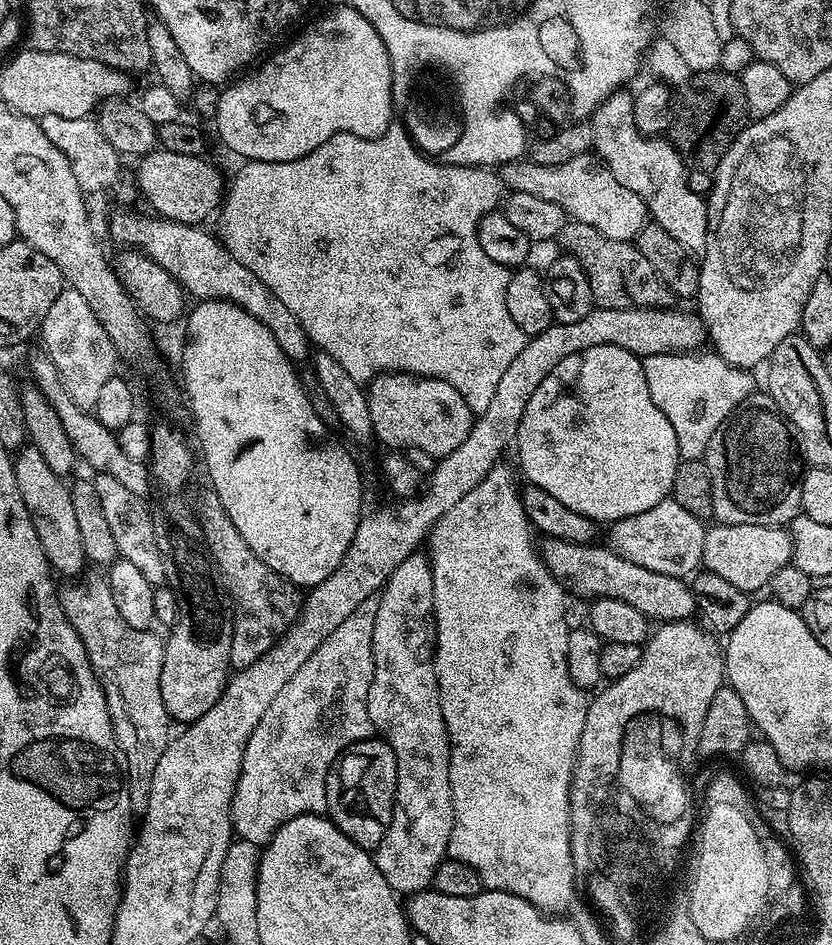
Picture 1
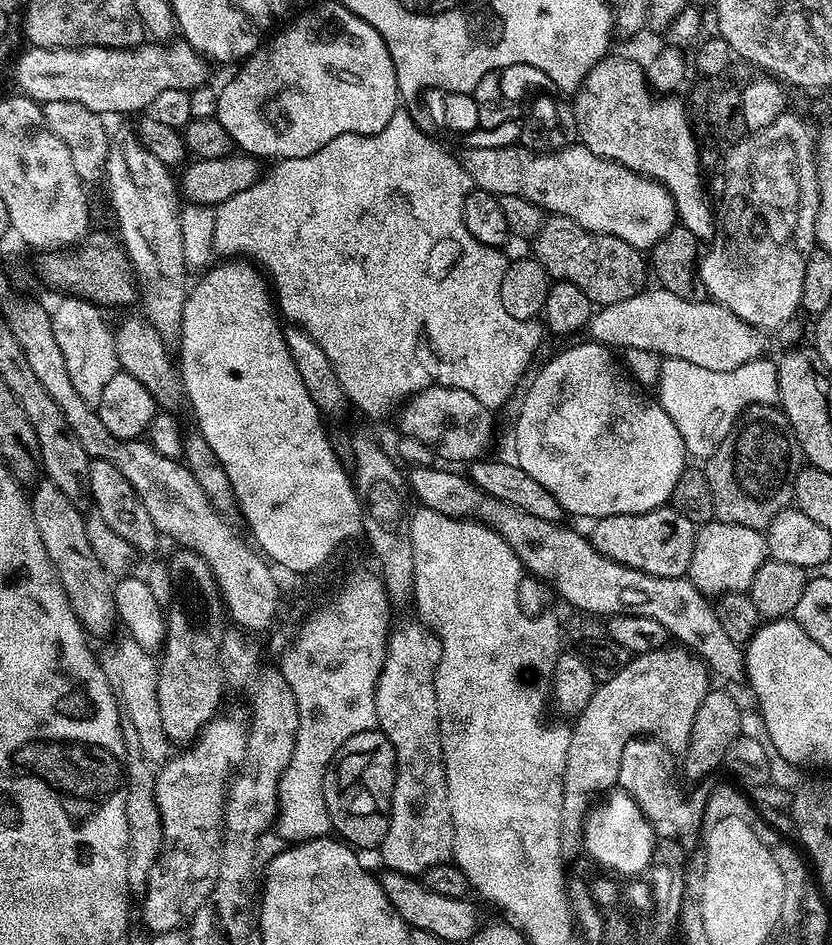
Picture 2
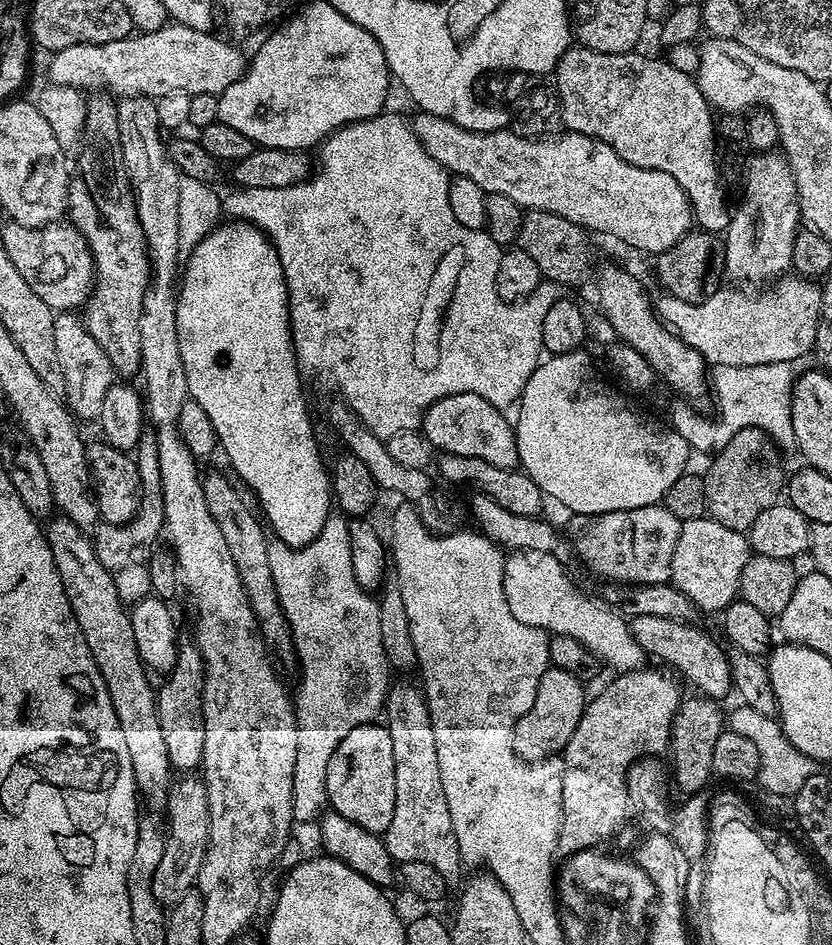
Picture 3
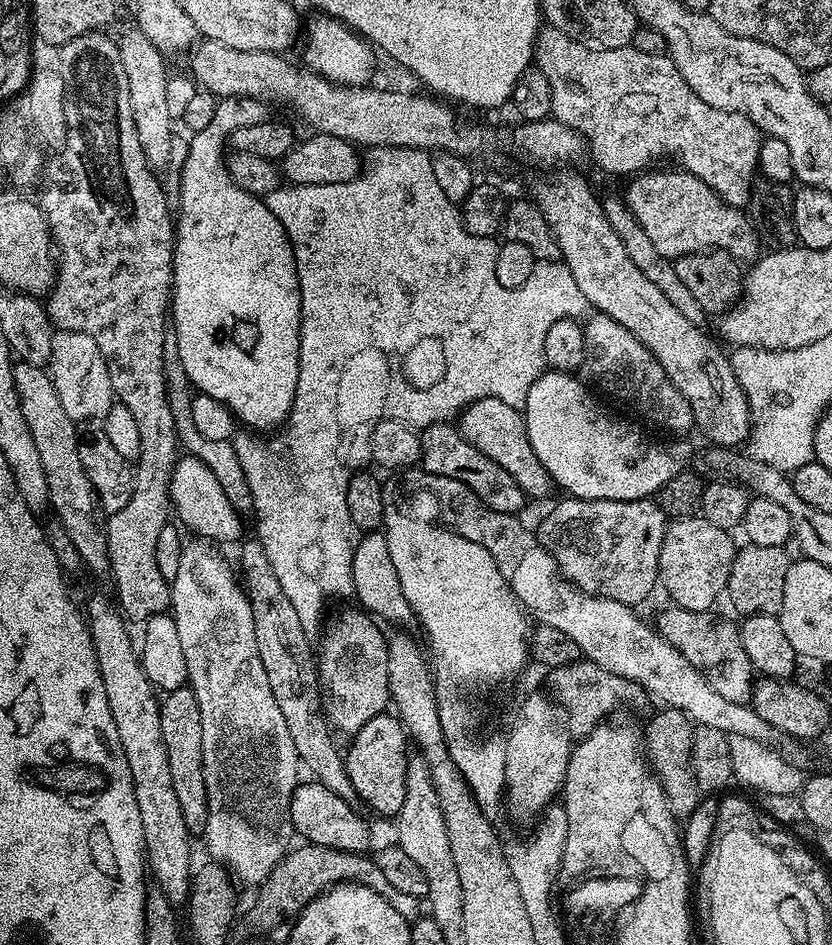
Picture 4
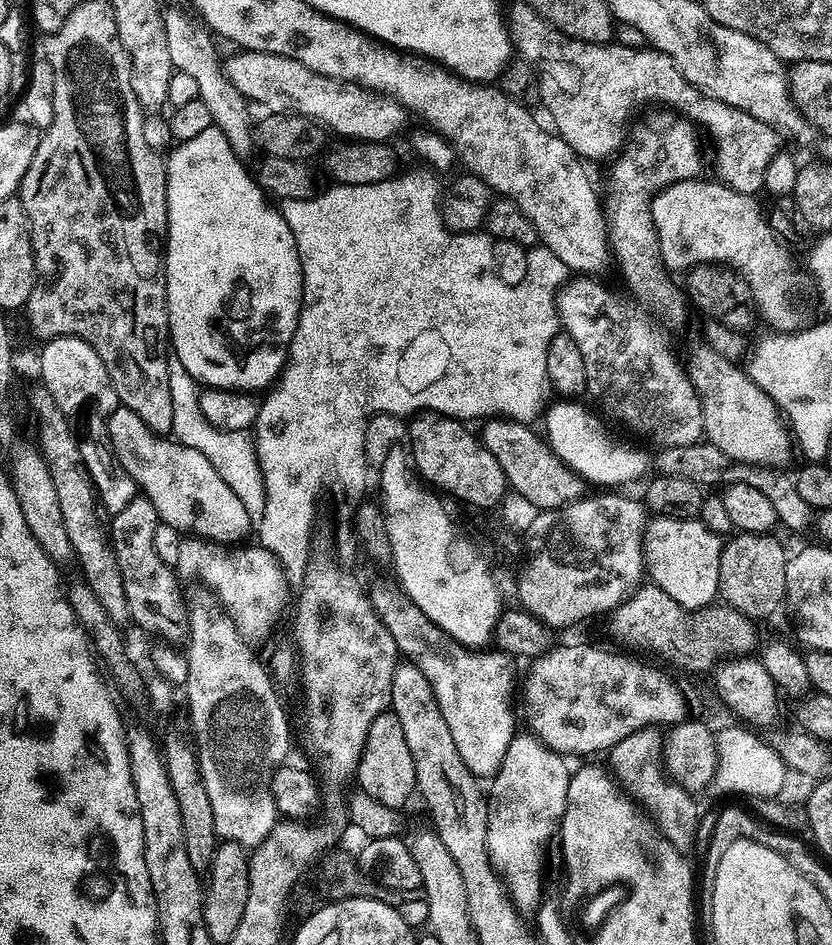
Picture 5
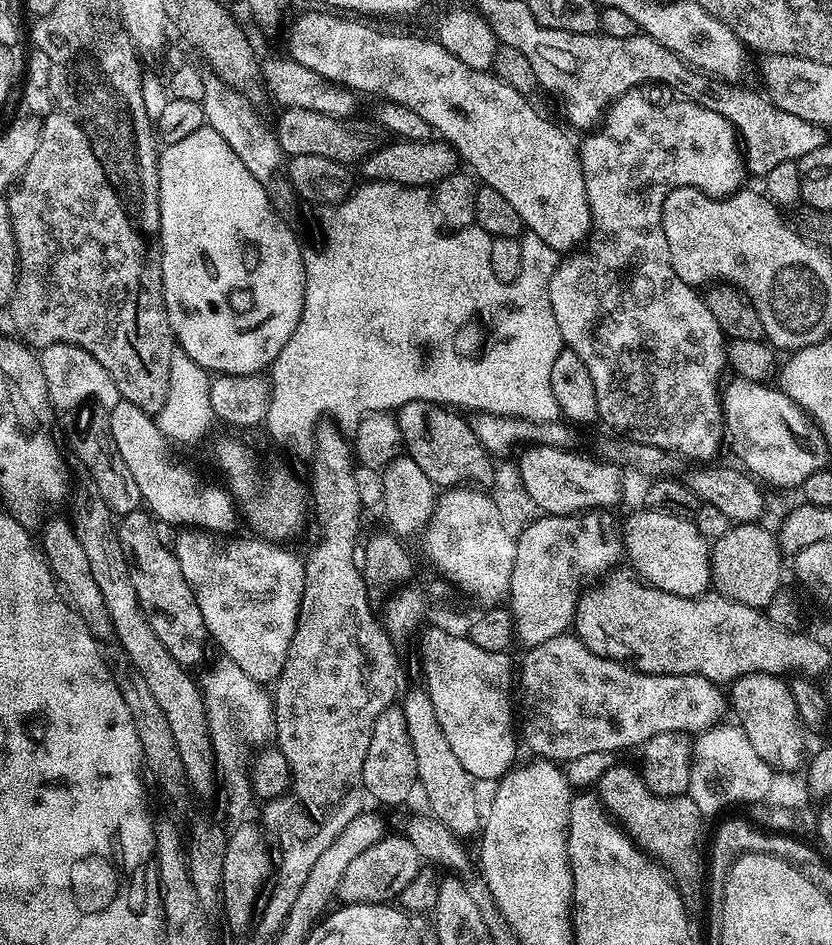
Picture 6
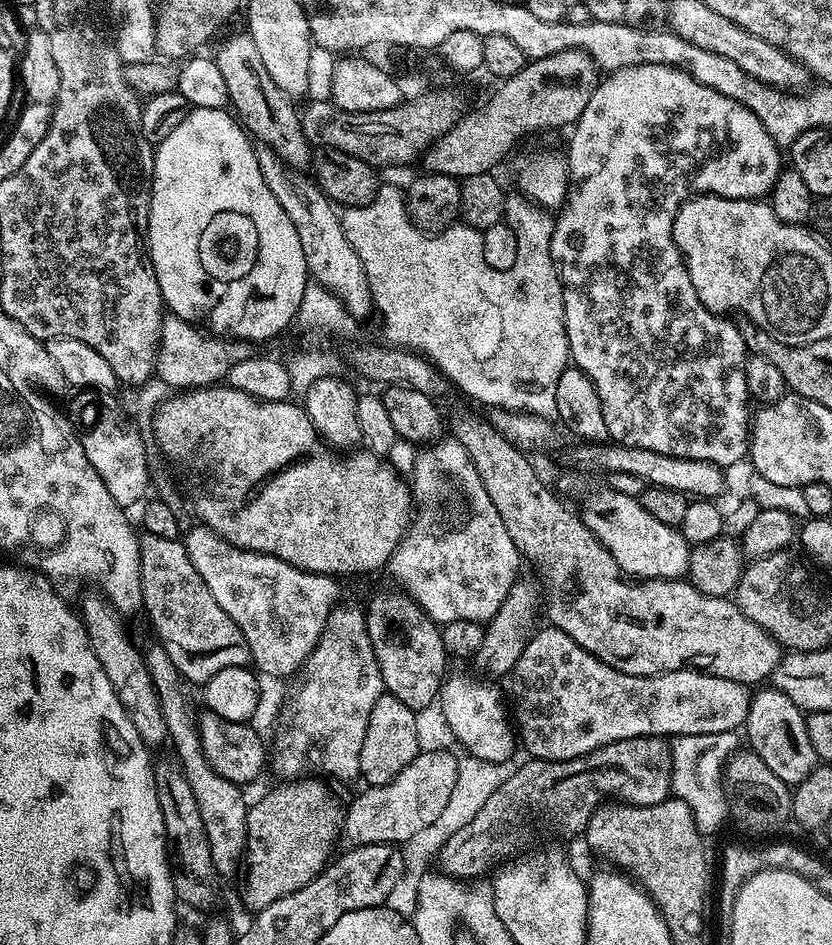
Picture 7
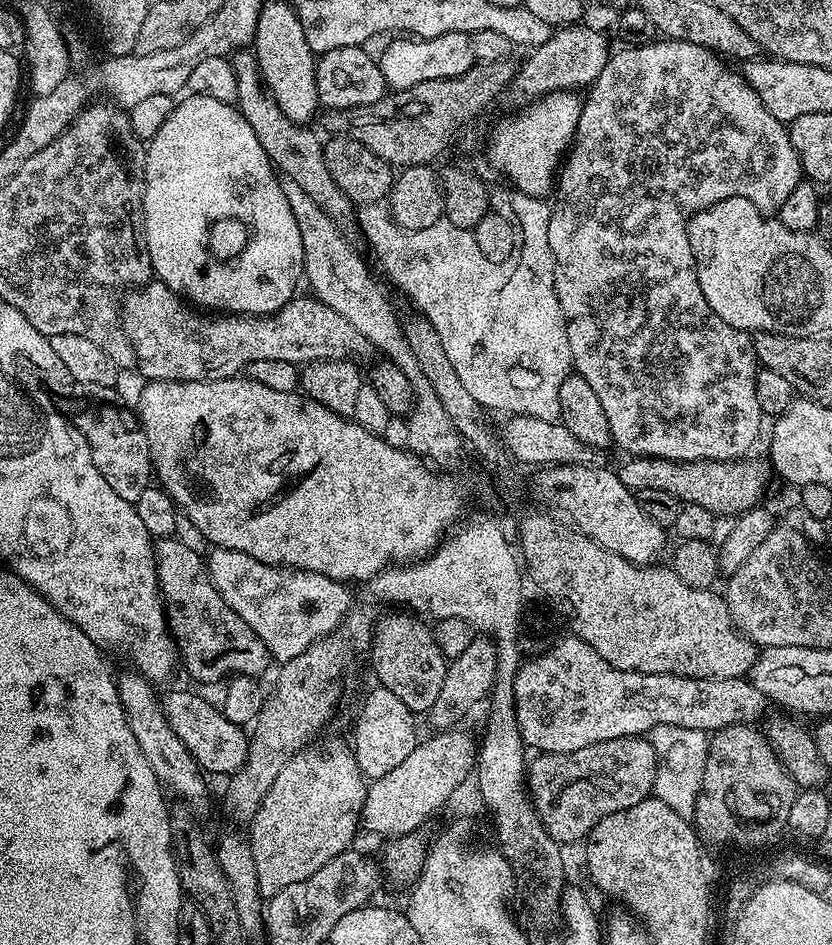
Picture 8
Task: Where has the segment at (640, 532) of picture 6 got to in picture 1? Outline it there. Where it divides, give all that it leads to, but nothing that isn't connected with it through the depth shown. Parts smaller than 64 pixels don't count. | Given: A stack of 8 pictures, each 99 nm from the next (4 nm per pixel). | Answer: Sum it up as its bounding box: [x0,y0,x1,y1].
[702,524,792,594]

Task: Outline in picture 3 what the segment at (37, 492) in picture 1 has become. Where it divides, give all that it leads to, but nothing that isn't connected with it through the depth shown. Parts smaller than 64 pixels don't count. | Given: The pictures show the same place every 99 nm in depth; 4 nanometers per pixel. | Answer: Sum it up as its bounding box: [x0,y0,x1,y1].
[46,514,174,809]

